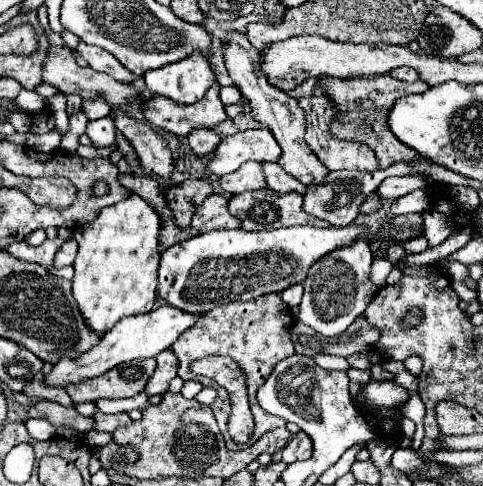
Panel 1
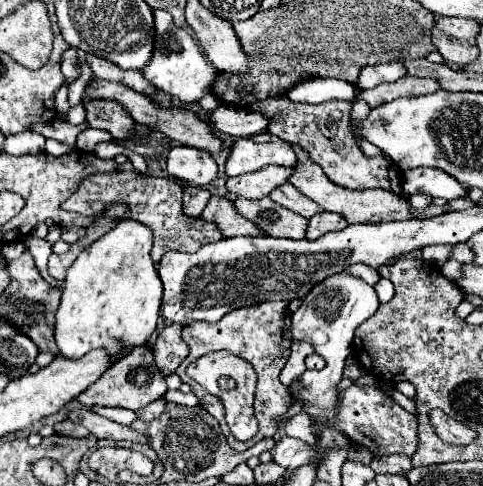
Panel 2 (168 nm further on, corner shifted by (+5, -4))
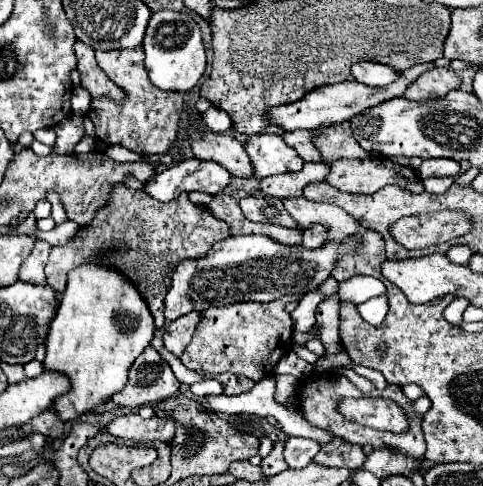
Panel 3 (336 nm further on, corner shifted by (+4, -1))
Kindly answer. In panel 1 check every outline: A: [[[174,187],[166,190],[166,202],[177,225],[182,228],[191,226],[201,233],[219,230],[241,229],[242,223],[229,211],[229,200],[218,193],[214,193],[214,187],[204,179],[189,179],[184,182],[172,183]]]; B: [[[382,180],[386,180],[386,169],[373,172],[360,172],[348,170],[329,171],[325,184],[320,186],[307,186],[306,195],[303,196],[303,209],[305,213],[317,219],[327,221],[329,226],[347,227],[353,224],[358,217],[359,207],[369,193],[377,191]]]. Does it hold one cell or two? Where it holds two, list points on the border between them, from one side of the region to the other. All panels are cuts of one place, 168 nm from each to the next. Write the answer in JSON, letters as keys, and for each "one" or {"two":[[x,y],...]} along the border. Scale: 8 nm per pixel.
{"A":{"two":[[213,193],[195,209],[190,219],[191,225]]},"B":"one"}

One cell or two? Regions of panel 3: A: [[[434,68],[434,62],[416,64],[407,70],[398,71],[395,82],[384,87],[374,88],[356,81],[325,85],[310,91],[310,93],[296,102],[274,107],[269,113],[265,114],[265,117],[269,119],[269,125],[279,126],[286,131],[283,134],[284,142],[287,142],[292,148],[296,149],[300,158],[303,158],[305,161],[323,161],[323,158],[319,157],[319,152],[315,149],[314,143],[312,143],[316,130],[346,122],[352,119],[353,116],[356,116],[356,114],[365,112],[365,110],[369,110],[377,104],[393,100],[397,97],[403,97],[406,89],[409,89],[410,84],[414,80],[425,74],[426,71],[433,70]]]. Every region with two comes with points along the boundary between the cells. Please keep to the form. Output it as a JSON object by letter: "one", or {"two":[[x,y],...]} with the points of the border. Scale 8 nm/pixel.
{"A":{"two":[[286,131],[298,129],[315,131]]}}

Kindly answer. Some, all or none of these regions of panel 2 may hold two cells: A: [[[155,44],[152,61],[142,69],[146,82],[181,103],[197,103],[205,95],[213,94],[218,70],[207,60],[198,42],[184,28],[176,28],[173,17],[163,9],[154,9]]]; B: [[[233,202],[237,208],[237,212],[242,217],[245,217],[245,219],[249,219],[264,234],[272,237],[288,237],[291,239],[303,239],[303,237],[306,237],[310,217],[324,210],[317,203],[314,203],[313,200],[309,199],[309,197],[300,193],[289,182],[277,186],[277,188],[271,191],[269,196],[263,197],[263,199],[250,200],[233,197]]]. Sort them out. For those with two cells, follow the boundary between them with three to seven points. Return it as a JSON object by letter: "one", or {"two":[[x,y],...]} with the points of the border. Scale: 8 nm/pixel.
{"A":"one","B":{"two":[[267,196],[288,208],[308,219]]}}

